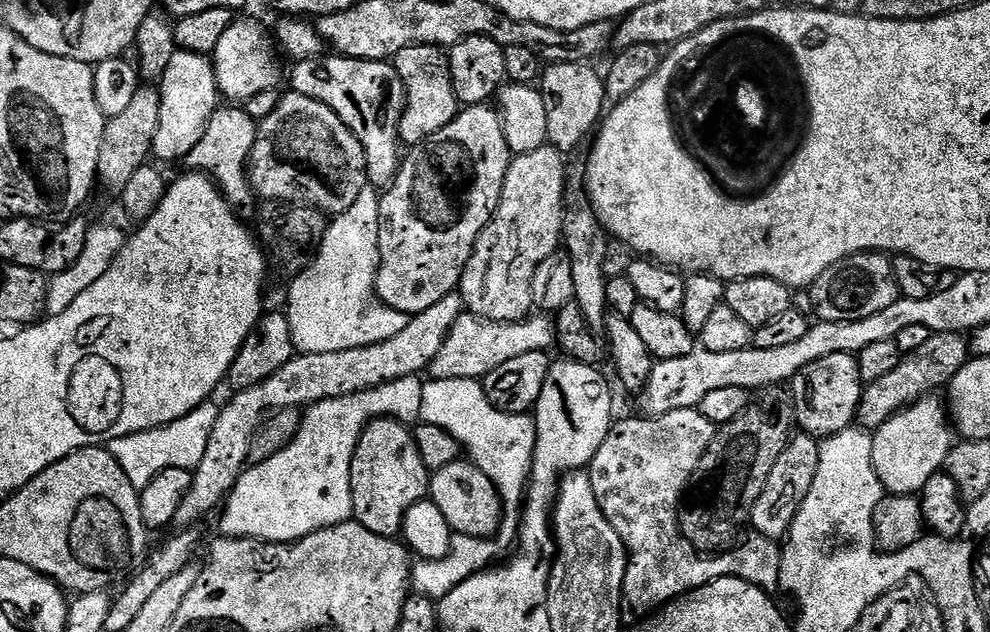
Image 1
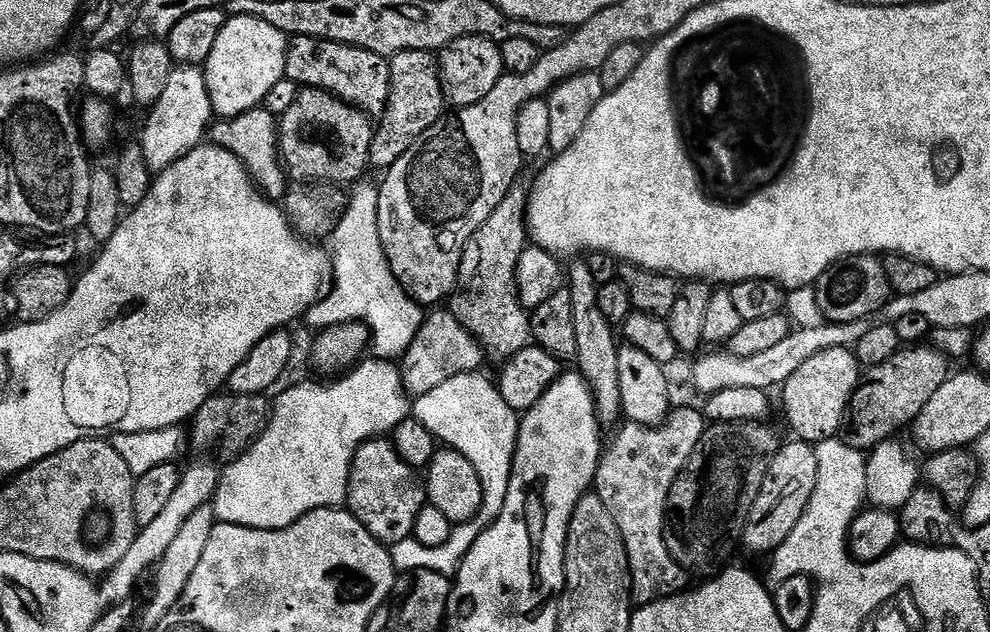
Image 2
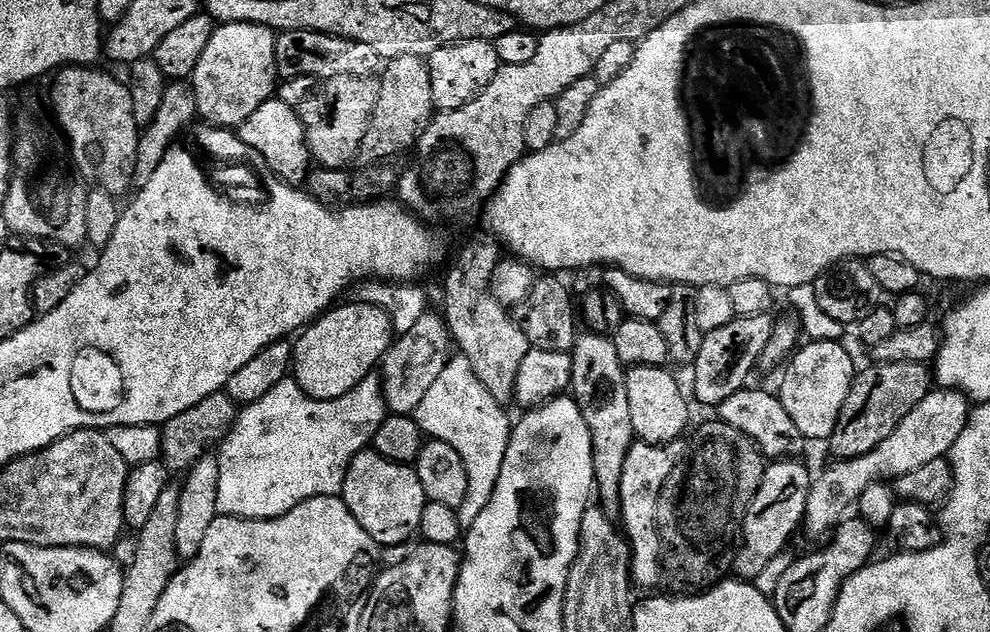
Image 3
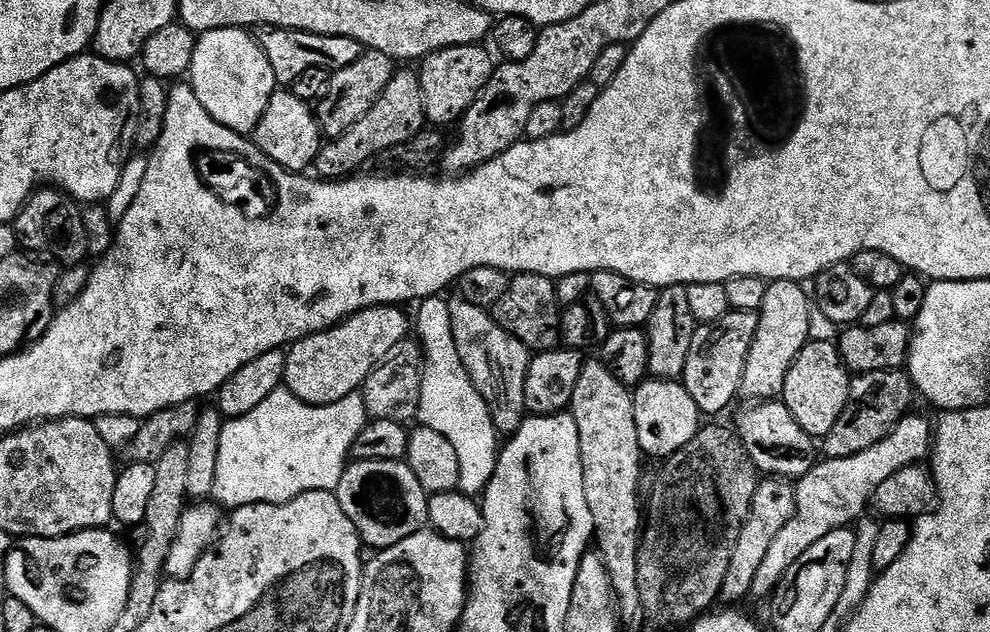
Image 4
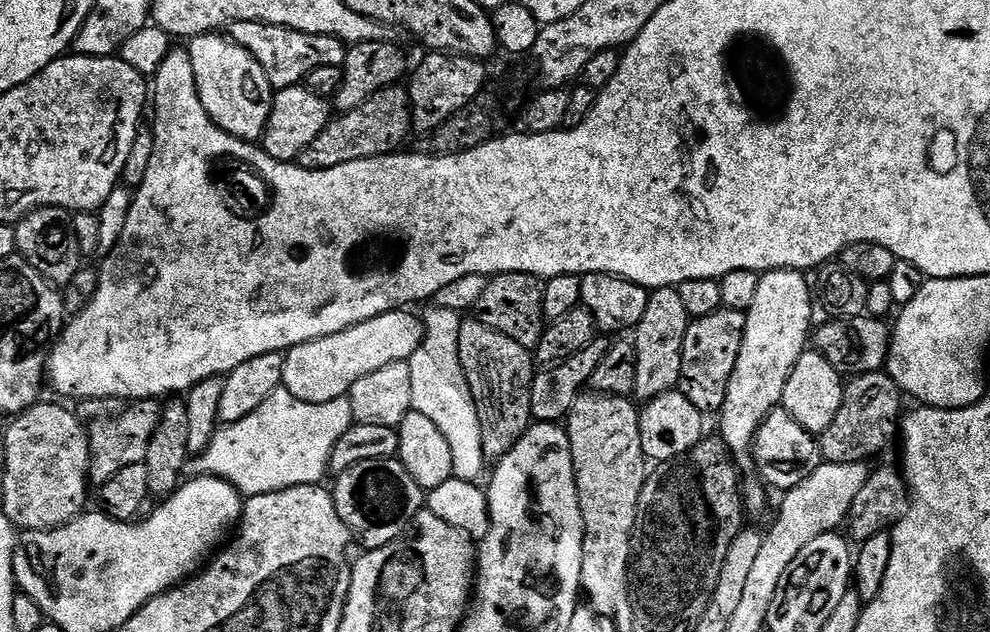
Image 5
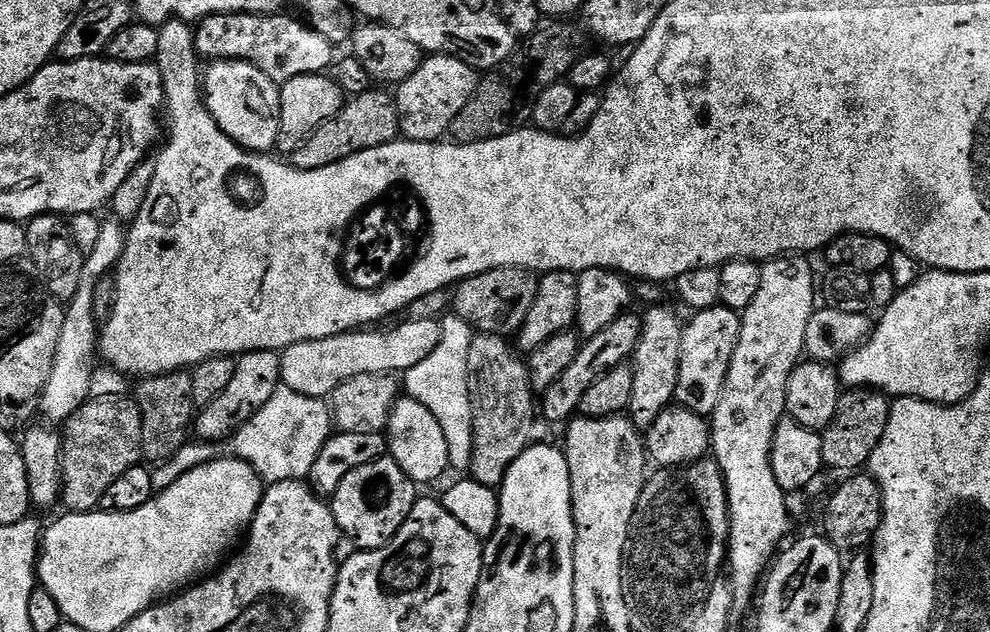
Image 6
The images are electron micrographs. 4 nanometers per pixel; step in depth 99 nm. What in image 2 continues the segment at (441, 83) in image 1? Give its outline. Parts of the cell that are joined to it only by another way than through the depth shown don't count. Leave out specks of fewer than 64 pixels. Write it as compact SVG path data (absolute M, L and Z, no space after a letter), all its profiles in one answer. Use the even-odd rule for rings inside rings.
M402 50L388 60L390 92L384 115L379 117L372 133L368 158L373 169L387 170L445 115L446 105L440 82L440 65L436 52Z

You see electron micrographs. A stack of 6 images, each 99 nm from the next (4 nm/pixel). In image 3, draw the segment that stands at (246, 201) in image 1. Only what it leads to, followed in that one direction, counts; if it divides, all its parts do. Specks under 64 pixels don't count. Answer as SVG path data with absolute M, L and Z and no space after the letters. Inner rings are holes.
M279 98L262 102L246 122L242 122L238 129L240 140L250 150L254 150L267 171L274 173L278 179L293 186L305 183L310 171L310 157L308 143L304 137L304 124L300 121L297 109L286 106Z

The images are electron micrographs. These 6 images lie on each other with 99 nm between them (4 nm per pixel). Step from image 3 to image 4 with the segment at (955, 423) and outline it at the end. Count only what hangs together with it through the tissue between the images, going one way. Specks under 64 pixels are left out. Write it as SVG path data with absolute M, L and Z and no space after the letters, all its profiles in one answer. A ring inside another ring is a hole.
M909 414L901 418L898 426L894 426L894 430L886 434L882 442L874 442L870 450L862 450L862 454L854 454L850 458L821 459L796 484L796 509L786 526L782 526L778 538L774 538L765 561L758 569L751 599L764 600L767 596L769 599L779 588L786 570L790 570L790 566L794 566L794 562L798 562L798 558L802 558L802 554L814 546L814 542L822 542L822 538L834 530L855 525L871 505L874 490L878 490L878 486L882 486L890 474L911 464L921 463L929 455L933 444L933 421Z

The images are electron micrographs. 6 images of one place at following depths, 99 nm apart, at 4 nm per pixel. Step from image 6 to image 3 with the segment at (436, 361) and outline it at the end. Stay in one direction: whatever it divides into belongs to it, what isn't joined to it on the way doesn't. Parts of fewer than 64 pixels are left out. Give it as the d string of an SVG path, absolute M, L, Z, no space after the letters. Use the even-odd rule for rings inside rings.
M459 354L453 355L446 370L438 374L434 386L426 390L426 398L422 398L416 407L414 419L425 437L454 446L458 458L462 458L462 466L466 466L466 502L458 510L461 525L472 524L474 518L486 510L486 502L494 498L494 486L498 486L498 474L502 474L502 462L514 427L504 412L507 412L505 405L499 404L494 394L478 382L474 366Z

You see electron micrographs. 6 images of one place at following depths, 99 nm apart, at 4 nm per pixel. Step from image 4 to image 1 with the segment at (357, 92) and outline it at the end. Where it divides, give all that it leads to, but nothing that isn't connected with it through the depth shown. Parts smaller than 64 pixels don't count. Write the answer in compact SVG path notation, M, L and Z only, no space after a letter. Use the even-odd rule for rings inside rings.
M291 90L285 91L278 106L270 110L266 119L259 121L252 159L248 161L248 178L252 181L253 193L261 201L308 205L332 218L350 210L358 194L369 187L368 163L362 142L358 142L346 122L342 122L330 106Z

